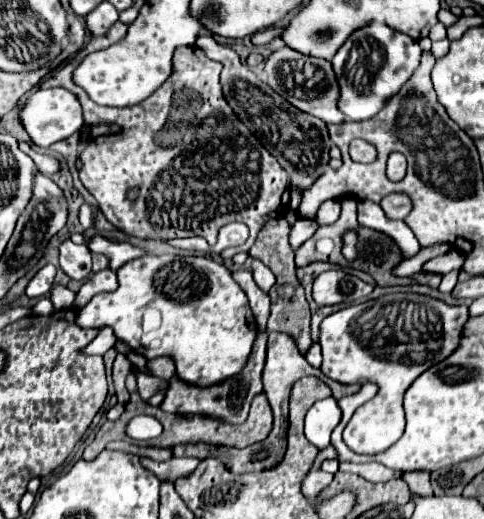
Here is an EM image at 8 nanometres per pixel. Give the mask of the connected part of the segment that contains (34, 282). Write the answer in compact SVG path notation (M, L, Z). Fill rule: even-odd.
M53 264L43 266L43 268L31 278L31 282L27 284L25 294L27 294L29 298L43 298L43 296L47 296L49 290L51 290L51 284L53 284L53 280L55 280L55 274L57 274L57 268L55 268Z

